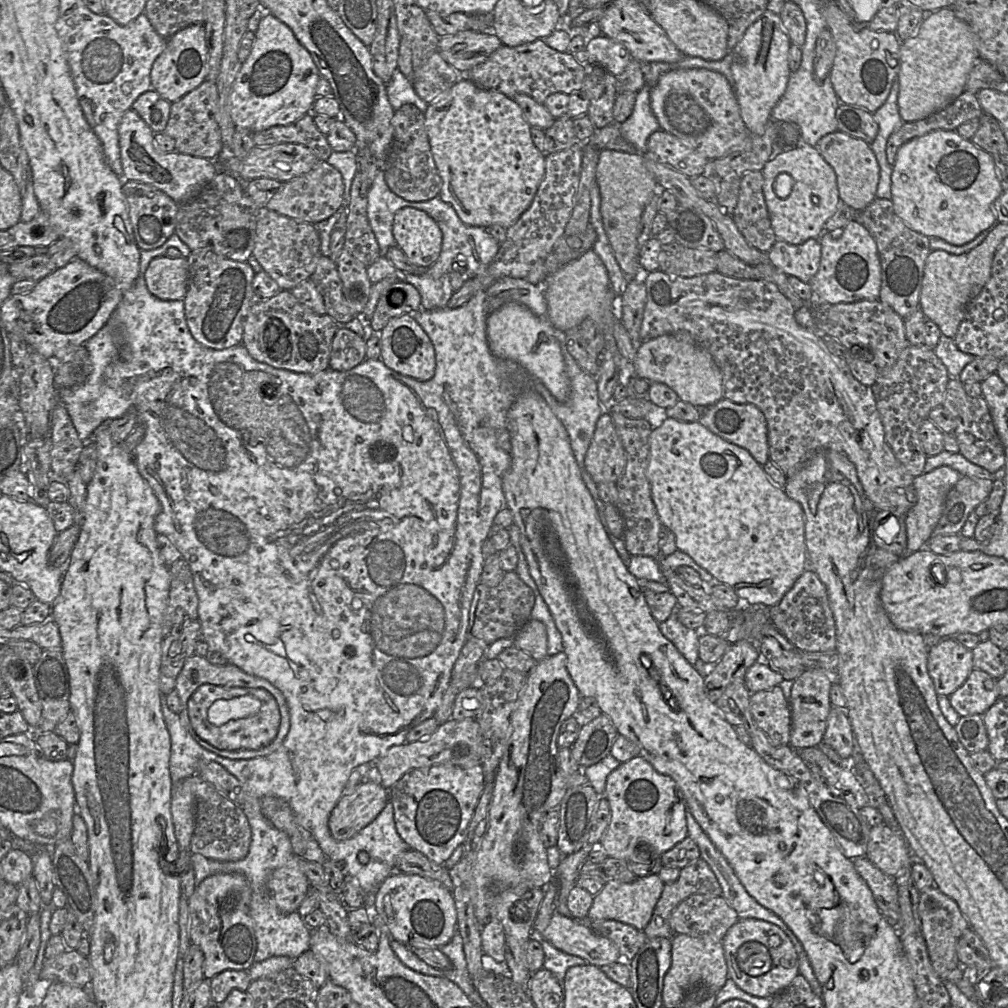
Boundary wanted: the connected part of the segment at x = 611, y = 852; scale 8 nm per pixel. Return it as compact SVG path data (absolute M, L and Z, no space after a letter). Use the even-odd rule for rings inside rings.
M640 755L621 763L606 781L604 796L607 799L611 820L604 831L600 847L608 857L630 862L650 862L652 856L661 856L688 836L686 821L687 805L683 793L674 779L659 773Z

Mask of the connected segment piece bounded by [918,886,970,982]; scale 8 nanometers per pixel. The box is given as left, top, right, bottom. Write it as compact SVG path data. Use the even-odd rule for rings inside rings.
M936 886L920 893L918 913L931 965L942 982L951 982L949 973L962 965L957 957L956 944L963 932L970 928L969 923L957 903Z

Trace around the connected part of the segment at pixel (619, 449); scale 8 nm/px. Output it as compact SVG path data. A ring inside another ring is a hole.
M605 411L597 422L594 438L586 454L586 469L596 484L616 484L626 464L626 452L611 413Z

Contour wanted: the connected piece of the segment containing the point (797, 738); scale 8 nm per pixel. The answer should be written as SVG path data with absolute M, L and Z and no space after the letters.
M807 668L793 681L789 699L791 709L790 746L794 749L817 747L822 741L827 727L827 719L832 708L830 689L833 677L818 668Z

